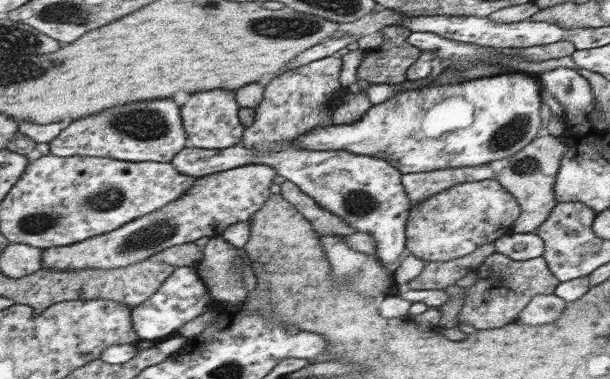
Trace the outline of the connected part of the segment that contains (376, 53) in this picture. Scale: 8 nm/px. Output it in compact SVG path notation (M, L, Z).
M401 26L380 31L382 43L365 52L356 69L356 77L371 84L403 82L407 68L422 55L419 49L405 42L409 30Z

